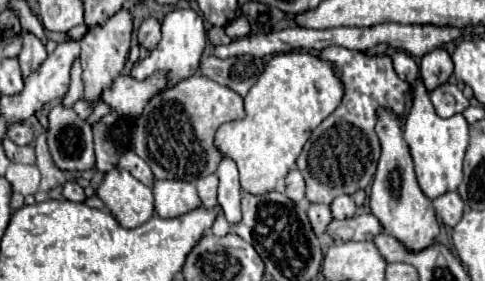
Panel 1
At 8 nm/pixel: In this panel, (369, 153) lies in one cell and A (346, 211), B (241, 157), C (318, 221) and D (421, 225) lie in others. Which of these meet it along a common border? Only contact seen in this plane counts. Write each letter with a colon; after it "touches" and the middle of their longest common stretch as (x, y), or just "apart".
A: touches (339, 195)
B: touches (332, 112)
C: touches (319, 202)
D: touches (378, 137)

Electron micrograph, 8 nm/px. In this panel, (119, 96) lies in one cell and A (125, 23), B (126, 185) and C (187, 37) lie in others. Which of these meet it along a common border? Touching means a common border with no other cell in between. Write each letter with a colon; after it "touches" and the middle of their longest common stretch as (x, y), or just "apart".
A: touches (111, 87)
B: apart
C: touches (149, 77)

